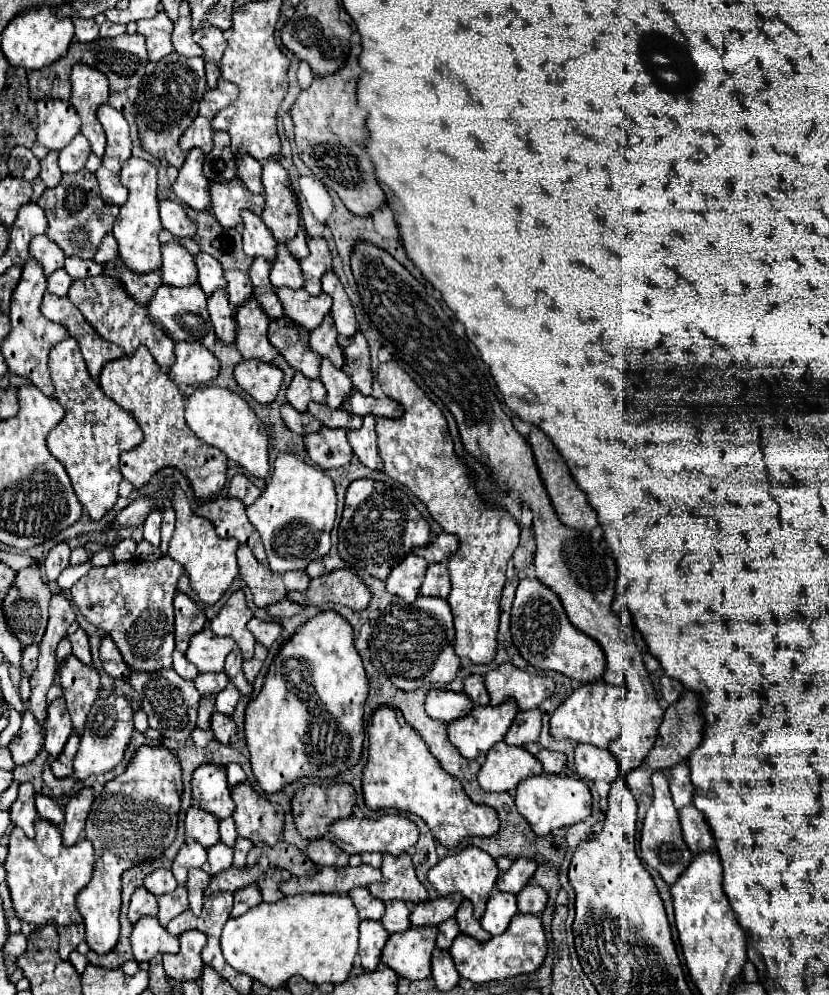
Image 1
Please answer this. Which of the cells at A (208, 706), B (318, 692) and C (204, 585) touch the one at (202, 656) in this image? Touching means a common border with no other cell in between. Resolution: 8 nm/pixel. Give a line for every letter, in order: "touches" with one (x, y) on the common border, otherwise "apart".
A: apart
B: apart
C: apart

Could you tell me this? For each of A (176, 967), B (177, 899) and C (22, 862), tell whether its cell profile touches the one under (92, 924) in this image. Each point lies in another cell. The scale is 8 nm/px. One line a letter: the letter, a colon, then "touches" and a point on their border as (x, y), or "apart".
A: apart
B: apart
C: touches (88, 881)

